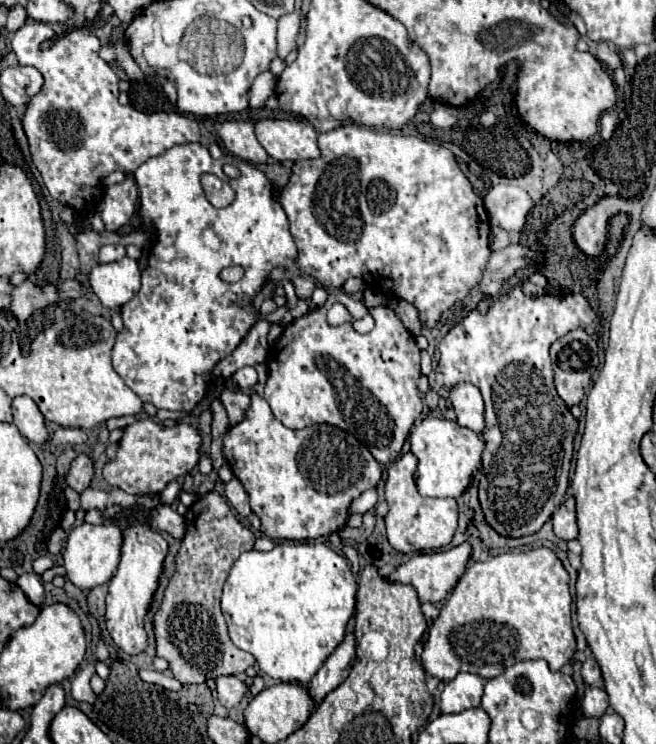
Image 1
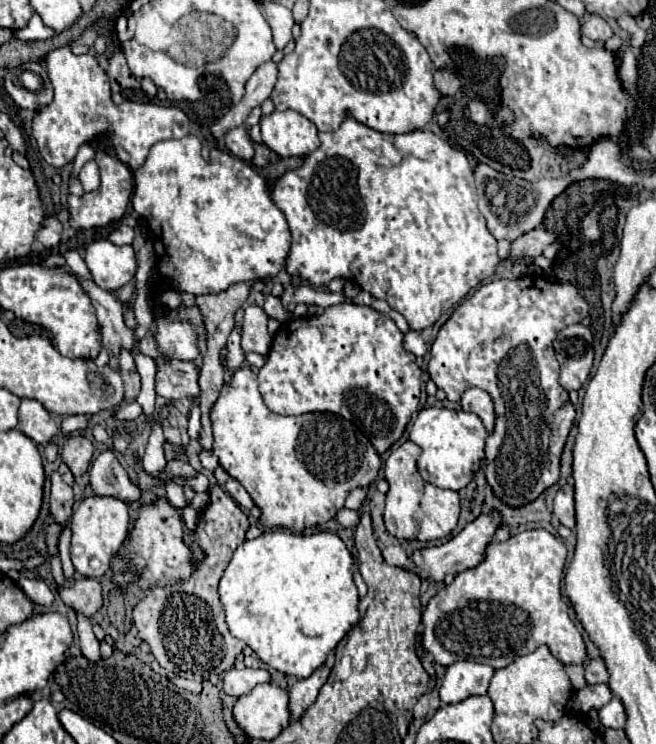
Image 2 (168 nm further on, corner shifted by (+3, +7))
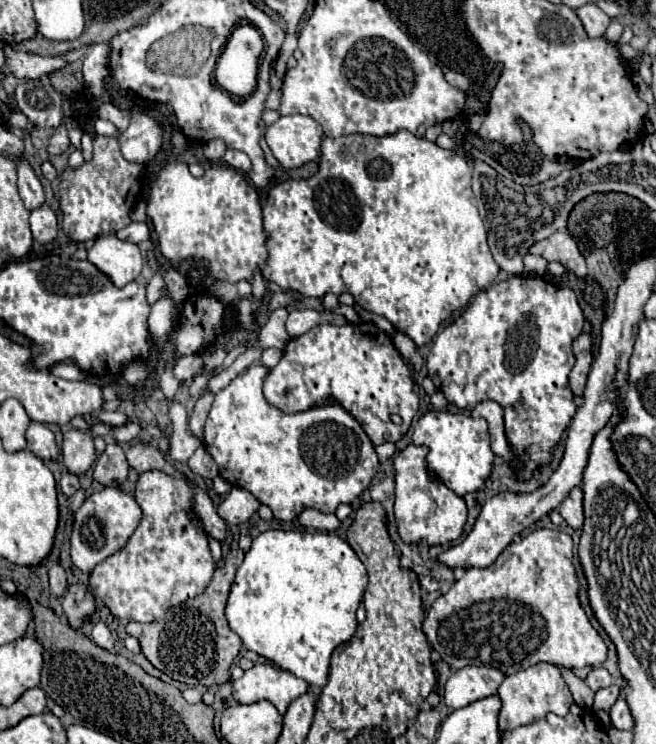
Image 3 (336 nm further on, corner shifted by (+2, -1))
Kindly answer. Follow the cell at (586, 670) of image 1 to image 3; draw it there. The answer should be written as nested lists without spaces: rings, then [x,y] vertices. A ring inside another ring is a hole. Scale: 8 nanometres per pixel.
[[[593,667],[585,681],[591,687],[591,691],[599,691],[599,689],[611,685],[611,675],[609,675],[609,671],[605,667]]]

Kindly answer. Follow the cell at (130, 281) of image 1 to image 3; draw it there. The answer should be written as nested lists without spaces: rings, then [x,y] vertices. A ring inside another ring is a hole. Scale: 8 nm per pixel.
[[[99,235],[89,249],[89,261],[99,271],[107,273],[107,277],[111,277],[111,281],[115,281],[119,287],[137,279],[143,267],[139,247],[115,235]]]

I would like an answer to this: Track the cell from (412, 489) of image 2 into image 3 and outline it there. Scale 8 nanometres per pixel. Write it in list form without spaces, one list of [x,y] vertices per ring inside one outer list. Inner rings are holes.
[[[407,445],[395,459],[395,519],[399,527],[399,535],[407,543],[425,543],[425,545],[443,545],[449,541],[457,541],[463,533],[463,525],[467,523],[467,505],[465,499],[455,495],[449,487],[443,483],[433,483],[427,473],[427,457],[429,449],[425,445]]]

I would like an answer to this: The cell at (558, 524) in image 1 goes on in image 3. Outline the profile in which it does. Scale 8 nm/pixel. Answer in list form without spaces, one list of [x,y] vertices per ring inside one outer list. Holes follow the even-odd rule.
[[[575,487],[567,499],[559,505],[559,513],[563,515],[563,519],[567,521],[569,527],[573,529],[581,529],[583,527],[583,489]]]

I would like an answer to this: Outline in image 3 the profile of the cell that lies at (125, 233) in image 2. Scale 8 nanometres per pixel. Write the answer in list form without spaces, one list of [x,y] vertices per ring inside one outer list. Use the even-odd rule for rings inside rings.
[[[131,223],[127,227],[123,227],[121,231],[117,231],[117,237],[123,237],[125,241],[131,243],[141,243],[149,239],[149,225],[147,223]]]

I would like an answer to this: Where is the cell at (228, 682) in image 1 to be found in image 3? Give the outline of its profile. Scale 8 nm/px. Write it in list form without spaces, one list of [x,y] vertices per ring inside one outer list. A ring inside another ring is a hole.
[[[257,663],[251,669],[247,669],[241,679],[233,681],[233,697],[239,703],[257,703],[261,699],[267,699],[277,707],[277,711],[281,715],[285,715],[291,701],[295,701],[297,697],[301,697],[307,691],[309,691],[309,685],[303,679],[295,677],[291,671],[285,671],[273,663]]]

